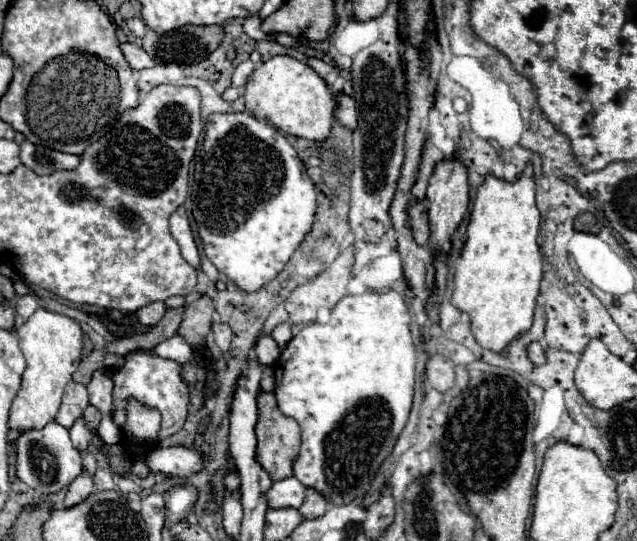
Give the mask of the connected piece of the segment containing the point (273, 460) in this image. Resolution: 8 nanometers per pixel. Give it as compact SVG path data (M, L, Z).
M260 392L258 414L258 462L268 470L272 480L284 480L292 476L292 462L300 448L300 428L296 420L290 420L288 416L282 416L282 412L278 412L274 394Z

